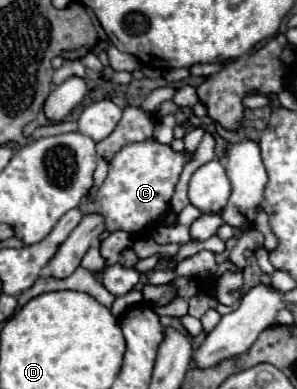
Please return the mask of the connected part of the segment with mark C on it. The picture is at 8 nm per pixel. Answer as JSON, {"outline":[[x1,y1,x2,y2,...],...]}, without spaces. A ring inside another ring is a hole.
{"outline":[[153,139,129,143,113,155,113,159,109,161,107,179,103,181,95,197,85,195,81,199,79,209,83,215,91,215,91,213,103,215,105,231,109,233,125,231,135,239,137,235,143,235,145,231,155,227,159,217,167,213,179,175,185,163,189,163,191,159,193,159,191,153,173,151,171,145]]}

